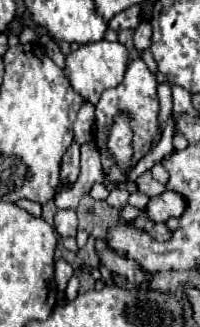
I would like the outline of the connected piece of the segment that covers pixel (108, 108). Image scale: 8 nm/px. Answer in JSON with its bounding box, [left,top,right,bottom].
[95,59,159,181]

